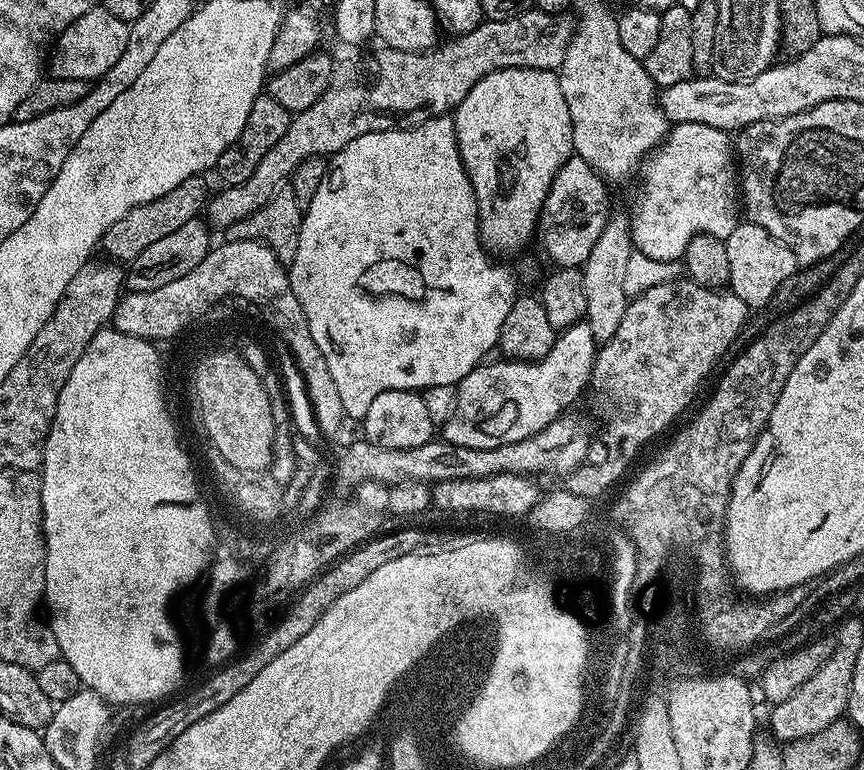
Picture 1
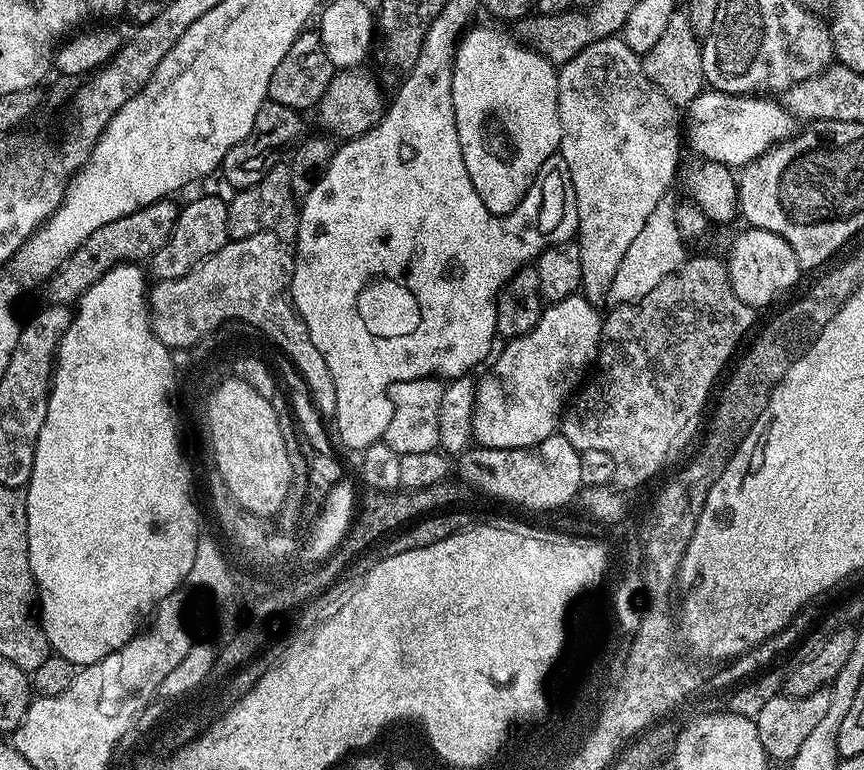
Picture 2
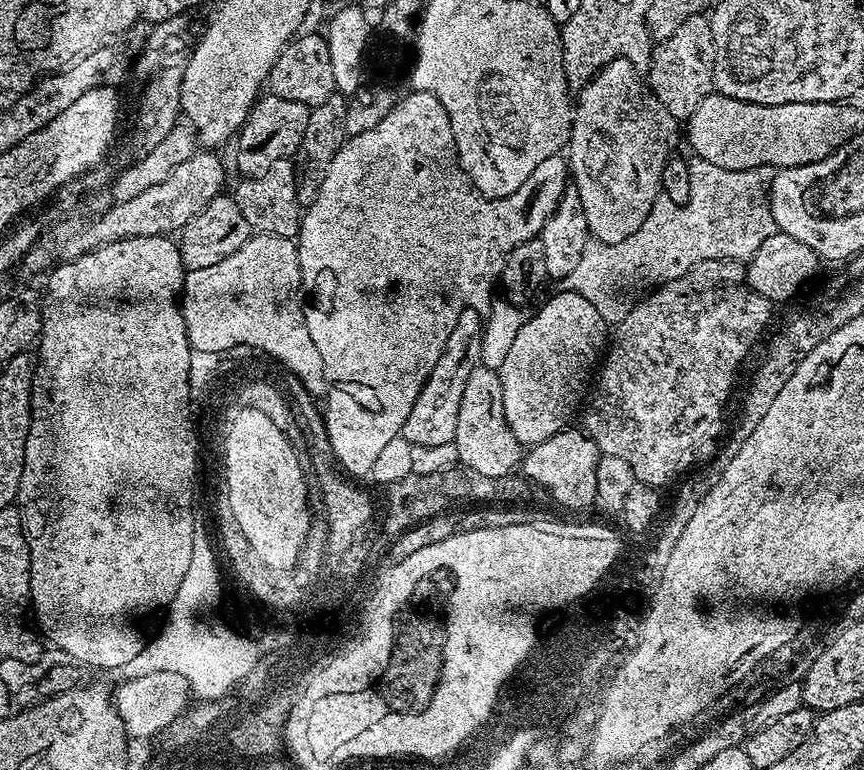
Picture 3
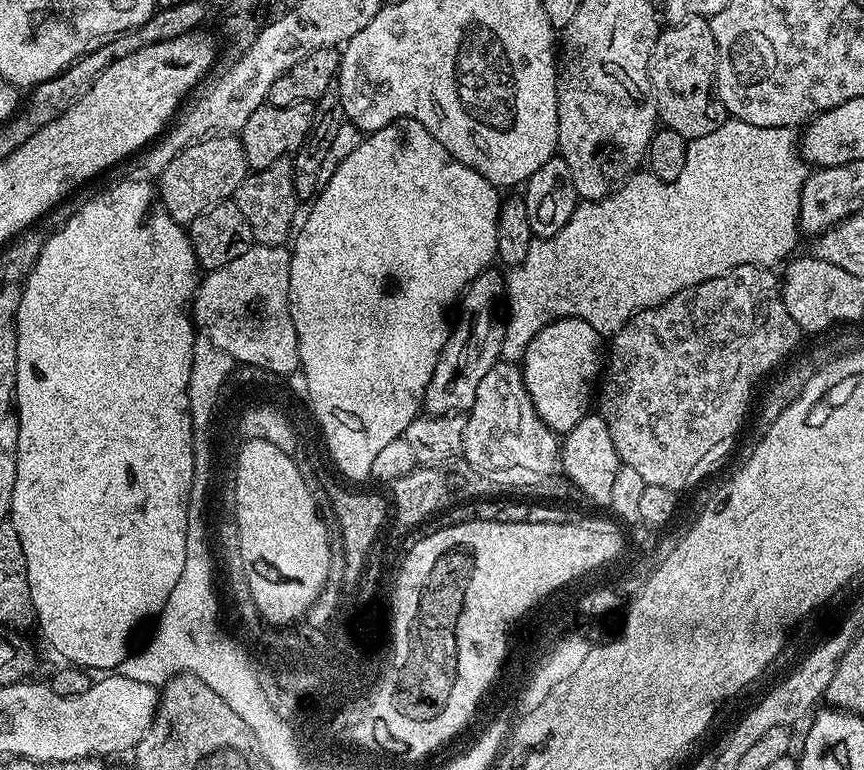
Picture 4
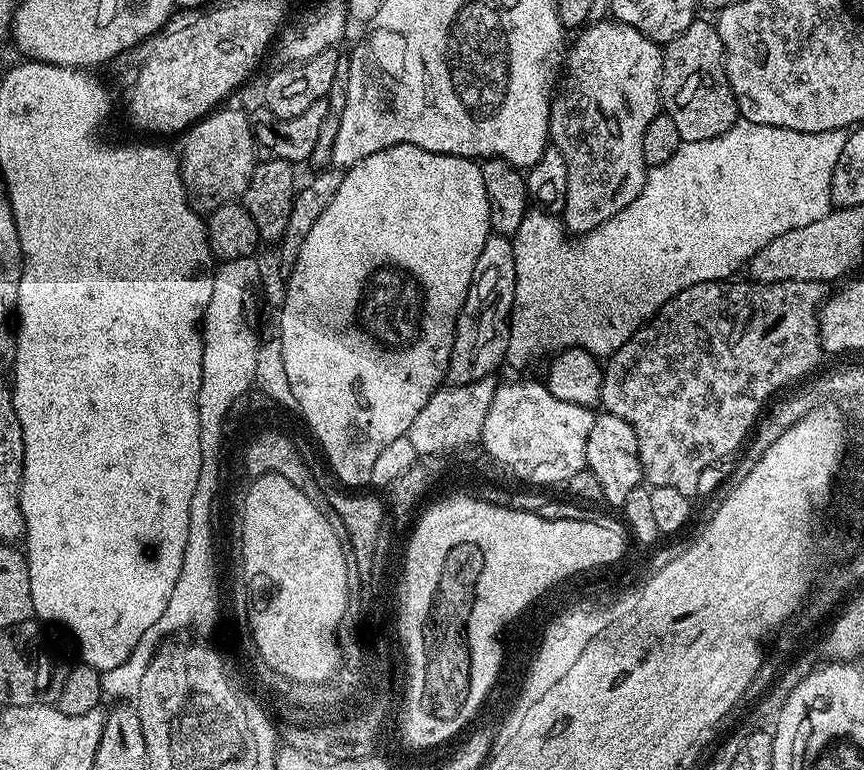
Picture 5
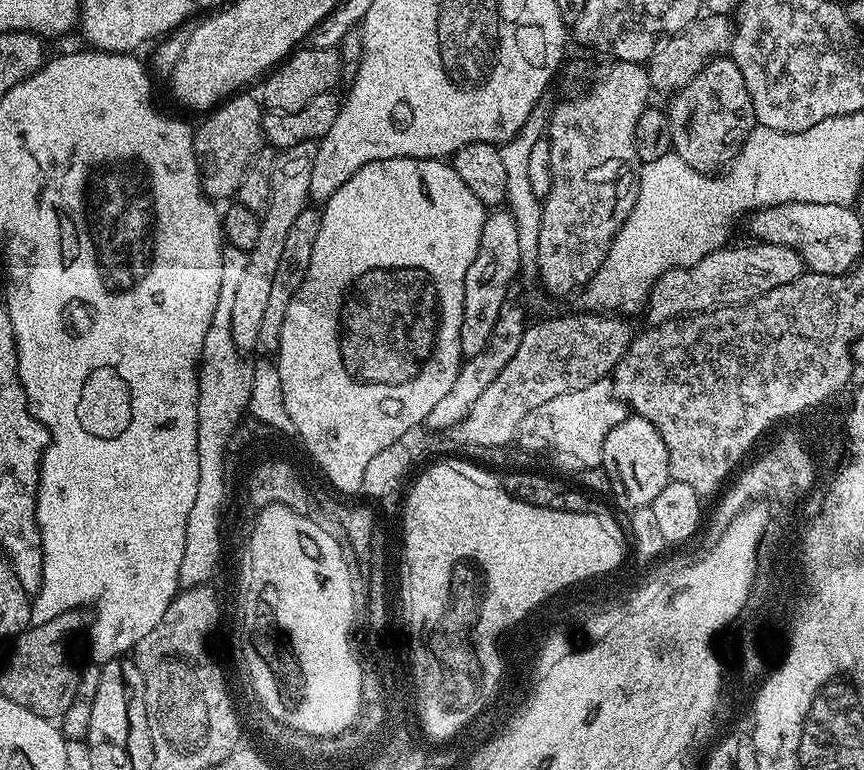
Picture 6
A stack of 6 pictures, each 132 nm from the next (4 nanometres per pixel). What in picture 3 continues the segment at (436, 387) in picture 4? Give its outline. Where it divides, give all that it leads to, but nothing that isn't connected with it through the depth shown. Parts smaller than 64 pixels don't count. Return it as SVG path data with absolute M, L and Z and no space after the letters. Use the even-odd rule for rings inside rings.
M465 310L462 314L458 314L458 322L454 326L454 330L450 334L450 338L446 338L446 346L442 350L438 362L434 362L434 370L430 370L414 406L410 406L410 414L406 414L406 422L402 426L400 435L404 436L406 442L410 442L412 446L446 446L455 441L458 430L458 406L462 406L462 394L466 391L466 381L470 378L470 370L478 367L480 358L482 320L474 313L475 311Z

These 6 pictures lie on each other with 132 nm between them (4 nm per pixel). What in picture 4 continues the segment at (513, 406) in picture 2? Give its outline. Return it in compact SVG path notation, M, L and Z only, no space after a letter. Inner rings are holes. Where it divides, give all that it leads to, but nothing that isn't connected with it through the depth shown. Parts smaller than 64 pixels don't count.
M568 316L550 321L526 346L522 361L524 388L538 418L550 431L557 434L569 432L586 415L584 404L591 400L593 403L598 369L602 364L600 343L602 337L590 322Z

